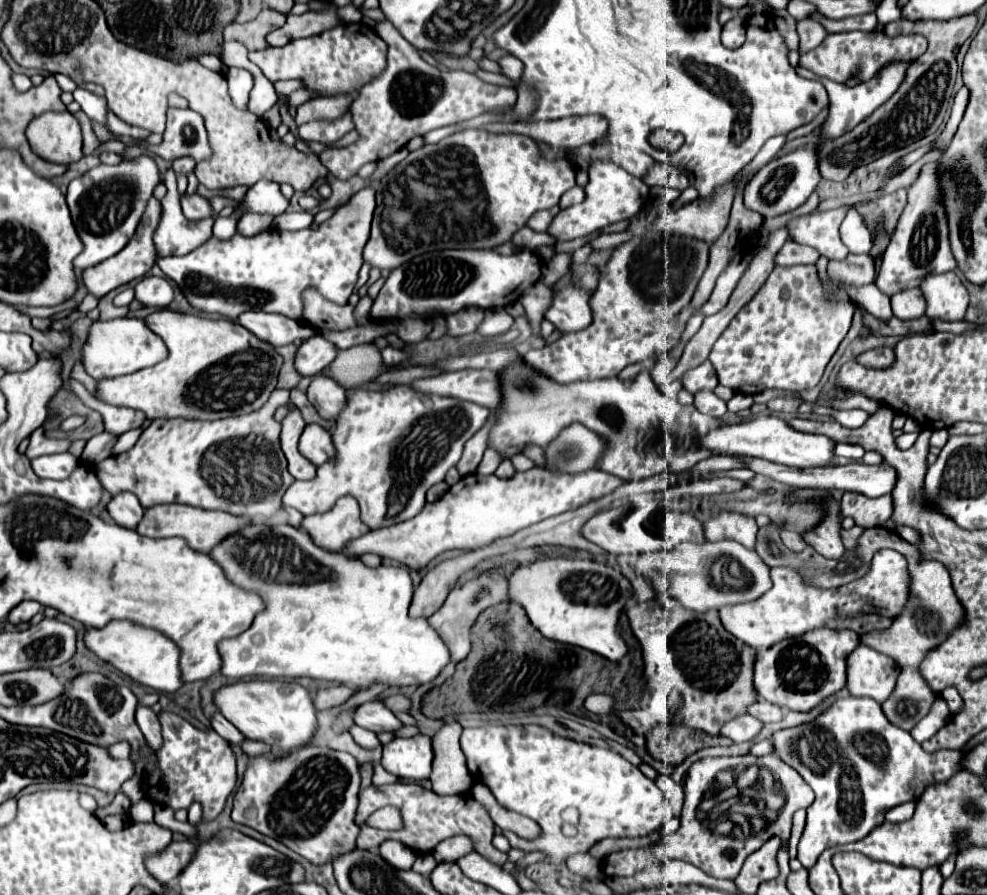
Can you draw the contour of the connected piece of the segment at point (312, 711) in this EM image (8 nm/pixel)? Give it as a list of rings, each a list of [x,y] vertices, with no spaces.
[[[240,681],[216,693],[216,705],[248,739],[264,741],[280,751],[308,745],[318,731],[318,711],[312,695],[294,681]]]

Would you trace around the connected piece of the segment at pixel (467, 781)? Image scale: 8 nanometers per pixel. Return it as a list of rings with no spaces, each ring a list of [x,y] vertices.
[[[448,723],[432,737],[434,763],[430,781],[436,795],[462,795],[472,787],[474,779],[460,749],[460,733],[460,723]]]

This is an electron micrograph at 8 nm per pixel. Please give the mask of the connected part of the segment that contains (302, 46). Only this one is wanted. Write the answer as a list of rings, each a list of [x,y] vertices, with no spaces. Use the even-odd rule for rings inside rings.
[[[340,23],[338,27],[314,37],[294,39],[284,47],[270,47],[252,51],[250,61],[276,83],[278,79],[302,79],[306,87],[316,89],[320,95],[338,95],[358,91],[372,75],[380,75],[386,63],[386,43],[364,23]]]

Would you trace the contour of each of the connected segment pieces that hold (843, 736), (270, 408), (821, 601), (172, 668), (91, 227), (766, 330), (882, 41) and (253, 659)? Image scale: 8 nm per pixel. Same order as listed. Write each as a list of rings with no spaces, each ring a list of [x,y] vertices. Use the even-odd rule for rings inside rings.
[[[852,695],[846,699],[838,699],[812,723],[778,731],[774,735],[774,747],[778,757],[794,767],[816,793],[814,803],[808,807],[806,829],[798,843],[798,859],[804,867],[812,867],[820,853],[834,845],[846,845],[864,839],[872,829],[884,823],[884,815],[888,809],[906,801],[916,801],[928,785],[948,781],[952,775],[956,775],[962,769],[962,759],[970,753],[966,749],[940,749],[934,753],[926,753],[908,731],[892,725],[884,717],[884,711],[876,701]]]
[[[276,389],[260,411],[218,419],[216,423],[154,419],[130,451],[98,463],[96,475],[100,475],[100,483],[110,495],[130,491],[146,509],[162,503],[184,503],[200,509],[270,519],[282,509],[282,495],[294,481],[280,449],[280,423],[274,421],[274,411],[288,403],[288,397],[288,389]],[[202,473],[210,473],[210,483]]]
[[[882,549],[874,555],[868,573],[840,589],[814,589],[800,581],[800,575],[788,567],[772,569],[772,589],[760,599],[720,609],[720,619],[732,635],[750,647],[770,647],[782,639],[802,635],[812,629],[822,629],[830,621],[856,619],[860,615],[880,615],[896,619],[902,615],[910,597],[912,577],[908,573],[908,561],[894,549]]]
[[[120,621],[120,623],[110,623],[108,627],[102,629],[88,629],[84,641],[86,647],[94,651],[100,659],[112,663],[124,675],[132,677],[134,681],[146,687],[152,687],[162,693],[176,693],[184,685],[180,671],[180,647],[160,631]]]
[[[142,155],[134,161],[122,161],[114,167],[98,165],[70,181],[66,201],[78,237],[84,243],[84,251],[74,259],[76,271],[94,267],[124,249],[128,239],[134,235],[140,215],[144,213],[146,201],[152,197],[152,191],[158,183],[158,167],[148,155]]]
[[[848,255],[842,261],[828,261],[828,279],[836,285],[836,297],[828,297],[816,265],[794,265],[794,267],[774,267],[766,283],[760,287],[760,291],[752,297],[750,303],[746,303],[738,315],[730,321],[730,325],[724,329],[724,333],[718,337],[718,341],[712,347],[710,361],[718,373],[718,381],[734,391],[756,395],[764,389],[790,389],[790,391],[804,391],[812,389],[820,383],[824,367],[836,353],[840,341],[846,337],[852,315],[856,311],[854,299],[848,295],[848,285],[868,285],[874,281],[876,269],[874,259],[870,255]]]
[[[848,31],[848,33],[834,33],[828,35],[820,47],[812,49],[810,53],[800,57],[800,65],[816,73],[818,77],[826,77],[838,83],[846,83],[850,79],[868,81],[880,67],[892,63],[896,59],[914,61],[926,51],[924,35],[898,35],[888,37],[884,31]]]
[[[254,523],[252,527],[246,527],[244,531],[220,543],[220,547],[214,547],[210,555],[224,567],[228,579],[232,579],[236,585],[242,585],[244,589],[260,591],[266,601],[266,609],[256,615],[252,627],[244,631],[244,635],[220,643],[222,675],[230,679],[310,677],[338,681],[354,689],[366,689],[370,685],[406,687],[434,681],[452,659],[448,645],[432,629],[428,619],[414,619],[408,615],[414,585],[406,567],[368,567],[360,559],[348,559],[344,555],[328,553],[316,547],[306,531],[300,531],[292,525],[268,523]]]

